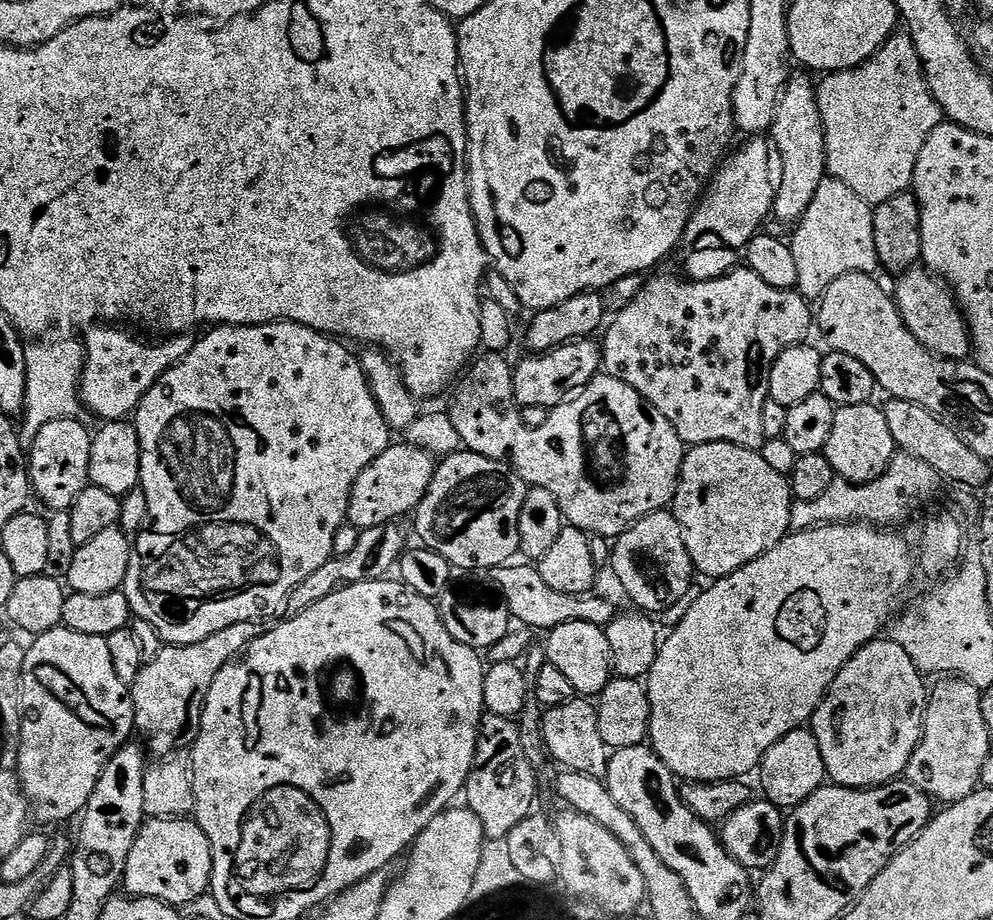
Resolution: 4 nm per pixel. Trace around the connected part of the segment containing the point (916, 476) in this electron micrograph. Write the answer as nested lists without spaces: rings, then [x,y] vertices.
[[[897,454],[890,462],[886,474],[869,484],[852,484],[839,478],[832,483],[830,490],[822,498],[796,500],[792,505],[792,528],[803,530],[819,528],[822,524],[847,524],[867,522],[877,526],[900,526],[900,523],[919,506],[938,483],[936,471],[926,462],[913,456]]]

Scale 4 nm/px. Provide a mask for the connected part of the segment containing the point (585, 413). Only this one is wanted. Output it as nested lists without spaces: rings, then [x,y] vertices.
[[[485,351],[483,355],[484,356],[477,355],[475,359],[471,361],[467,371],[459,377],[458,383],[455,385],[455,388],[457,387],[456,393],[452,396],[452,405],[446,408],[446,415],[454,422],[454,430],[458,430],[460,443],[467,451],[473,452],[474,454],[482,454],[491,460],[510,462],[512,469],[524,479],[525,484],[533,488],[550,490],[550,494],[554,494],[554,498],[558,498],[558,506],[562,510],[565,521],[567,521],[571,527],[580,528],[583,532],[589,533],[593,537],[609,536],[609,538],[615,538],[620,536],[627,528],[632,527],[636,521],[641,520],[644,516],[665,511],[665,509],[671,505],[672,499],[676,496],[676,487],[680,485],[680,471],[684,465],[686,446],[678,438],[674,426],[670,426],[670,422],[666,422],[666,418],[662,418],[662,414],[658,414],[656,408],[651,408],[651,406],[640,397],[638,390],[626,386],[626,382],[622,382],[613,376],[607,374],[597,375],[596,379],[591,380],[581,391],[551,409],[546,418],[546,422],[542,422],[542,426],[528,428],[526,422],[522,422],[522,418],[520,417],[521,409],[512,397],[511,379],[506,378],[506,372],[504,376],[503,359],[505,357],[501,355],[501,353],[490,351]]]

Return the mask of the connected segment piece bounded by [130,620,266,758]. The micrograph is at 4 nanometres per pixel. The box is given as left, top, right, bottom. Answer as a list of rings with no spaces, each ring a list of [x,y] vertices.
[[[254,620],[234,622],[234,626],[226,626],[226,630],[218,630],[218,634],[197,644],[161,647],[158,655],[145,663],[138,678],[130,685],[130,691],[136,707],[136,728],[144,731],[148,739],[146,748],[151,755],[153,752],[156,758],[167,758],[191,749],[200,733],[204,700],[210,686],[214,686],[214,678],[265,631],[265,625]]]

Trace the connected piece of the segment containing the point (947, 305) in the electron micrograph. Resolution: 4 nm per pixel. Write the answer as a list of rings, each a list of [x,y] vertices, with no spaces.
[[[913,266],[899,277],[894,287],[894,299],[902,314],[904,324],[935,356],[945,356],[947,360],[968,360],[973,355],[972,333],[964,318],[955,292],[948,287],[942,277],[929,272],[923,266]]]

